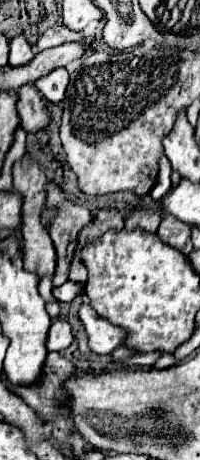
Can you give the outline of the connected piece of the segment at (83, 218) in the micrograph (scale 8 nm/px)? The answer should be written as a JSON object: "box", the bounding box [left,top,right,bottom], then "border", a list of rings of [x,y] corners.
{"box":[46,185,92,287],"border":[[[56,185],[48,187],[46,203],[50,203],[50,207],[58,207],[58,215],[52,219],[52,225],[50,225],[50,237],[52,237],[56,253],[58,253],[58,265],[56,265],[52,285],[58,287],[68,281],[68,271],[70,271],[70,263],[74,259],[78,233],[92,223],[92,215],[86,207],[66,201],[62,197],[62,191]]]}

